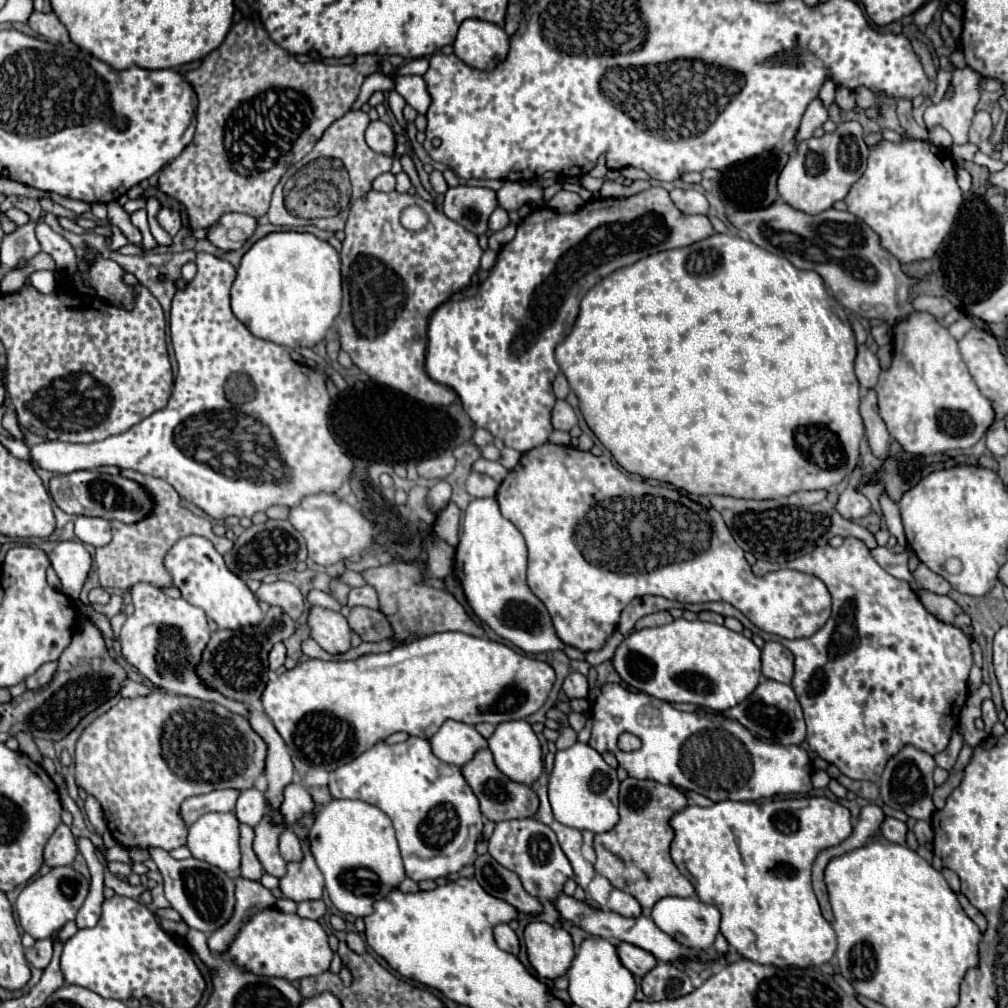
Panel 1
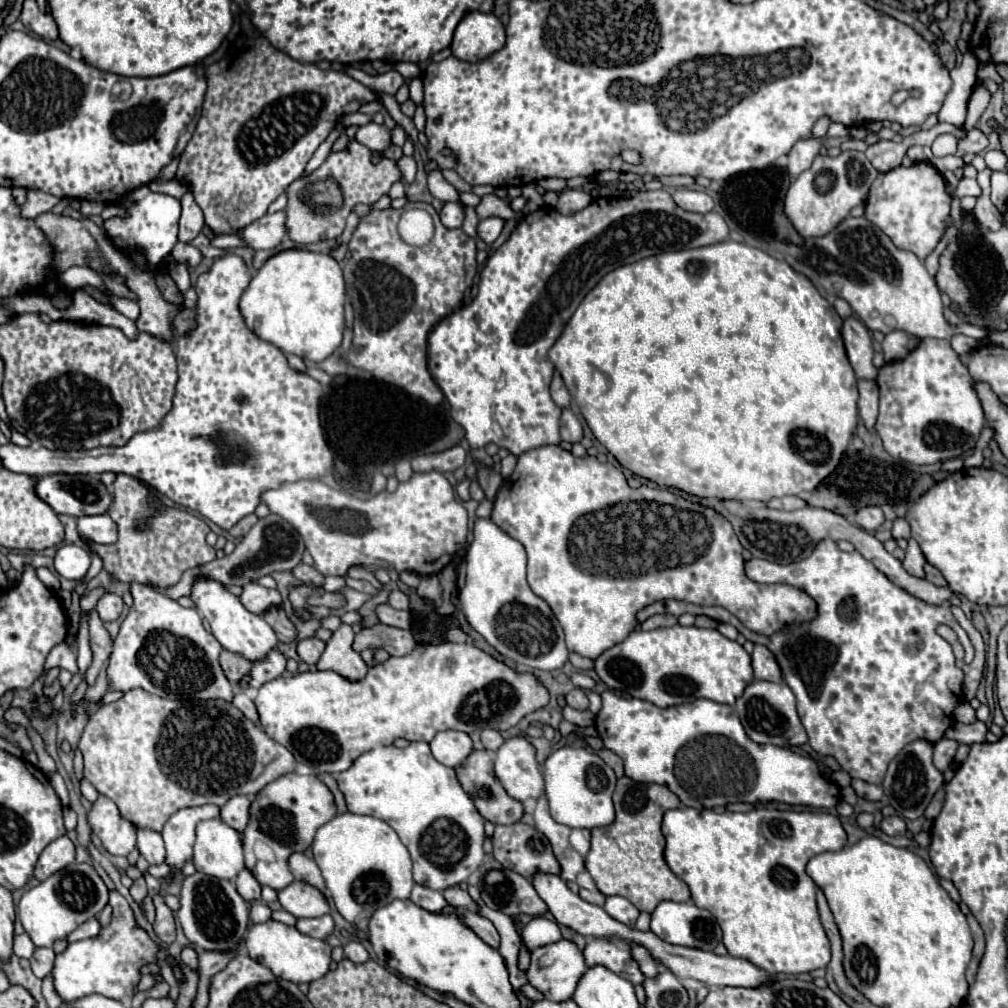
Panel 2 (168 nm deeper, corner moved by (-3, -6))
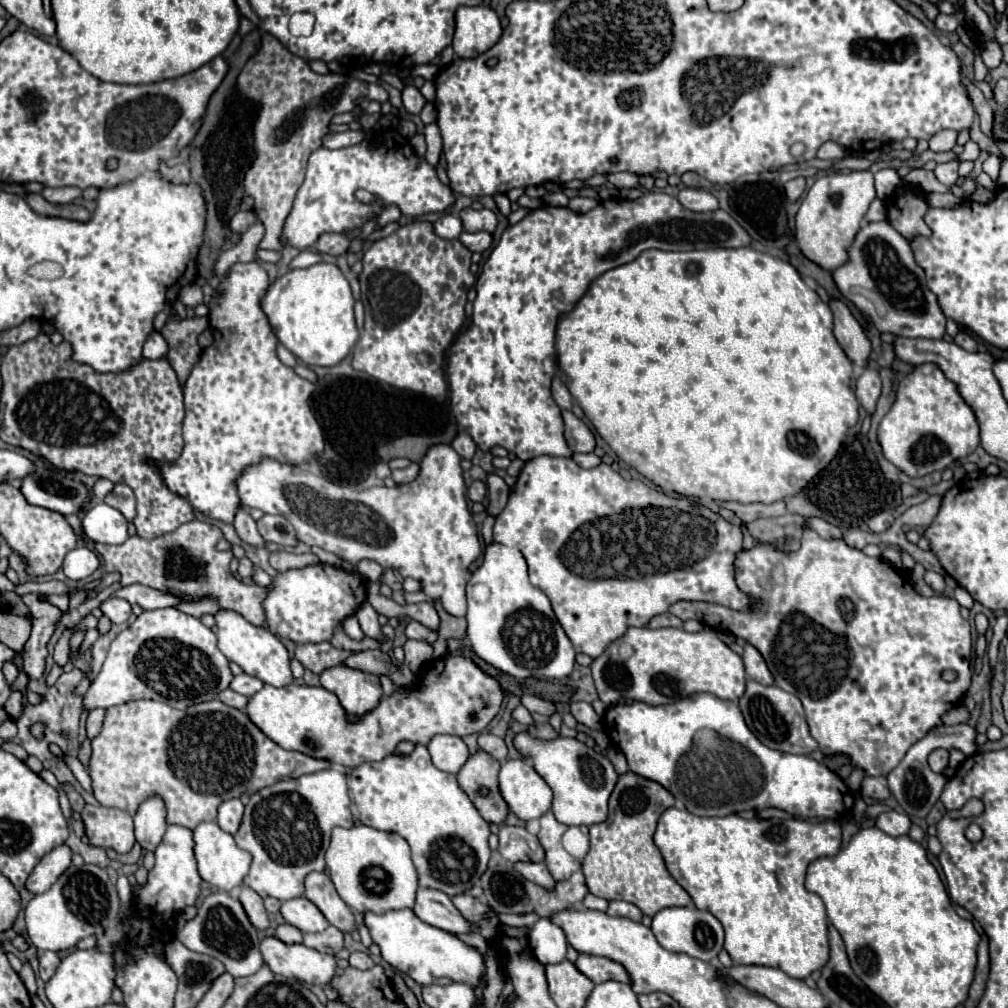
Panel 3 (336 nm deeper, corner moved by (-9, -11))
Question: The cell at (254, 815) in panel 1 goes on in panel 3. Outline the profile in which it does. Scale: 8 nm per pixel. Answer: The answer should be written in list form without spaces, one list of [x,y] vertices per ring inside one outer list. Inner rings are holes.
[[[242,800],[222,802],[220,810],[218,810],[218,826],[224,832],[228,832],[228,834],[236,834],[238,828],[240,828],[242,816],[244,816],[244,804],[242,804]]]

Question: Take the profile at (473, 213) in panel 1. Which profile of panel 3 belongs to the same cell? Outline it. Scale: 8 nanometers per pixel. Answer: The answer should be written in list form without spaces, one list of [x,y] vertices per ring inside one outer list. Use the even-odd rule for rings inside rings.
[[[444,214],[440,220],[434,222],[434,230],[438,236],[446,238],[446,240],[452,240],[452,238],[458,238],[464,230],[462,226],[462,220],[454,214]]]

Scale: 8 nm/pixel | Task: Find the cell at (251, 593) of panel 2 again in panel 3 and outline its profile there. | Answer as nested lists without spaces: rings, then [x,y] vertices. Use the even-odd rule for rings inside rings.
[[[192,520],[182,524],[178,530],[154,538],[154,540],[144,540],[138,536],[128,538],[120,546],[106,546],[106,544],[94,544],[96,552],[102,556],[102,566],[106,572],[120,572],[120,584],[146,584],[158,590],[168,590],[172,594],[180,594],[190,600],[200,600],[206,596],[216,596],[220,600],[220,608],[230,608],[242,614],[248,622],[254,626],[264,626],[266,624],[266,614],[264,614],[264,600],[268,592],[272,592],[273,585],[267,587],[256,584],[244,584],[236,580],[234,576],[226,574],[228,564],[232,560],[230,552],[216,552],[216,542],[222,538],[220,528],[214,524],[202,522],[202,520]]]

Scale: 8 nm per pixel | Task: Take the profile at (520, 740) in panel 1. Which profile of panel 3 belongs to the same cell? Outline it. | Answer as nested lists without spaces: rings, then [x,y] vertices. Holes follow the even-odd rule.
[[[522,758],[506,760],[500,766],[500,792],[518,818],[532,820],[550,810],[552,790],[544,778]]]

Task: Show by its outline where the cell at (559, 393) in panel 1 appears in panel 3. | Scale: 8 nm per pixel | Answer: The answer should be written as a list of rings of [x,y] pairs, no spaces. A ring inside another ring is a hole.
[[[556,376],[554,382],[552,382],[552,396],[556,400],[556,404],[562,408],[562,410],[570,410],[572,408],[572,396],[566,388],[566,384]]]

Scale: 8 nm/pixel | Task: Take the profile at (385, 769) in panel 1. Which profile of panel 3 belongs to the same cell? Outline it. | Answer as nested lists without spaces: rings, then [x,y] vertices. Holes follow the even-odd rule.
[[[416,746],[412,754],[398,756],[390,754],[380,762],[360,764],[348,774],[348,788],[352,790],[352,802],[360,812],[360,822],[376,830],[398,832],[412,848],[412,862],[418,870],[420,886],[442,890],[448,896],[462,894],[474,886],[474,882],[486,872],[490,860],[488,836],[490,826],[480,818],[478,810],[472,806],[464,790],[460,790],[456,776],[438,770],[428,754],[426,746]]]

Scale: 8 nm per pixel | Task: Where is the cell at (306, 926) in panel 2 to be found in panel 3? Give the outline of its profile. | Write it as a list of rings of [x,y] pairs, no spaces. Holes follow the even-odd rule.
[[[328,926],[324,932],[304,934],[304,944],[326,954],[338,954],[344,946],[344,936],[340,930],[336,930],[336,926]]]

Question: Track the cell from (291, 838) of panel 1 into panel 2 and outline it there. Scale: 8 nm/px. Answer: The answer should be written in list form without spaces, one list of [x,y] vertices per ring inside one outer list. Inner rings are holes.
[[[294,853],[288,863],[290,863],[290,869],[298,881],[310,883],[312,887],[320,889],[322,893],[326,891],[326,883],[324,883],[324,877],[322,877],[318,865],[312,859],[308,859],[304,853]]]

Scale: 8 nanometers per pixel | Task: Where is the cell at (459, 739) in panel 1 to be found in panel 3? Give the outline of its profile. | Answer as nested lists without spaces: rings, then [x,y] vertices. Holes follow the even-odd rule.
[[[446,734],[434,736],[428,744],[428,750],[434,766],[452,774],[456,774],[470,756],[468,746],[460,736],[446,736]]]

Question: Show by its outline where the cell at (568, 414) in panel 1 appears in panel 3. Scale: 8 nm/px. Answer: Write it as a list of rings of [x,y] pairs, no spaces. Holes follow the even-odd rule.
[[[564,410],[562,418],[564,418],[564,436],[566,436],[570,450],[572,452],[592,452],[596,448],[596,440],[590,428],[580,418],[576,418],[570,410]]]

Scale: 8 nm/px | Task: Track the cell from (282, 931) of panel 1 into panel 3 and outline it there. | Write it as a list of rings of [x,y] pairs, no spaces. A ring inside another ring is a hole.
[[[266,936],[260,942],[260,952],[274,974],[306,984],[326,986],[336,972],[332,954],[322,954],[304,944],[286,944],[276,936]]]

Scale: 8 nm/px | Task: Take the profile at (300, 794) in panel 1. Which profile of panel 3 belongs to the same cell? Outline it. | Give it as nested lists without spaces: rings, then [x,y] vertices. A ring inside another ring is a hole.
[[[328,768],[300,778],[280,780],[250,796],[244,820],[236,832],[236,844],[252,854],[252,866],[244,884],[262,898],[274,896],[280,902],[304,894],[304,876],[326,868],[324,852],[330,842],[332,826],[352,826],[350,796],[346,774]]]

